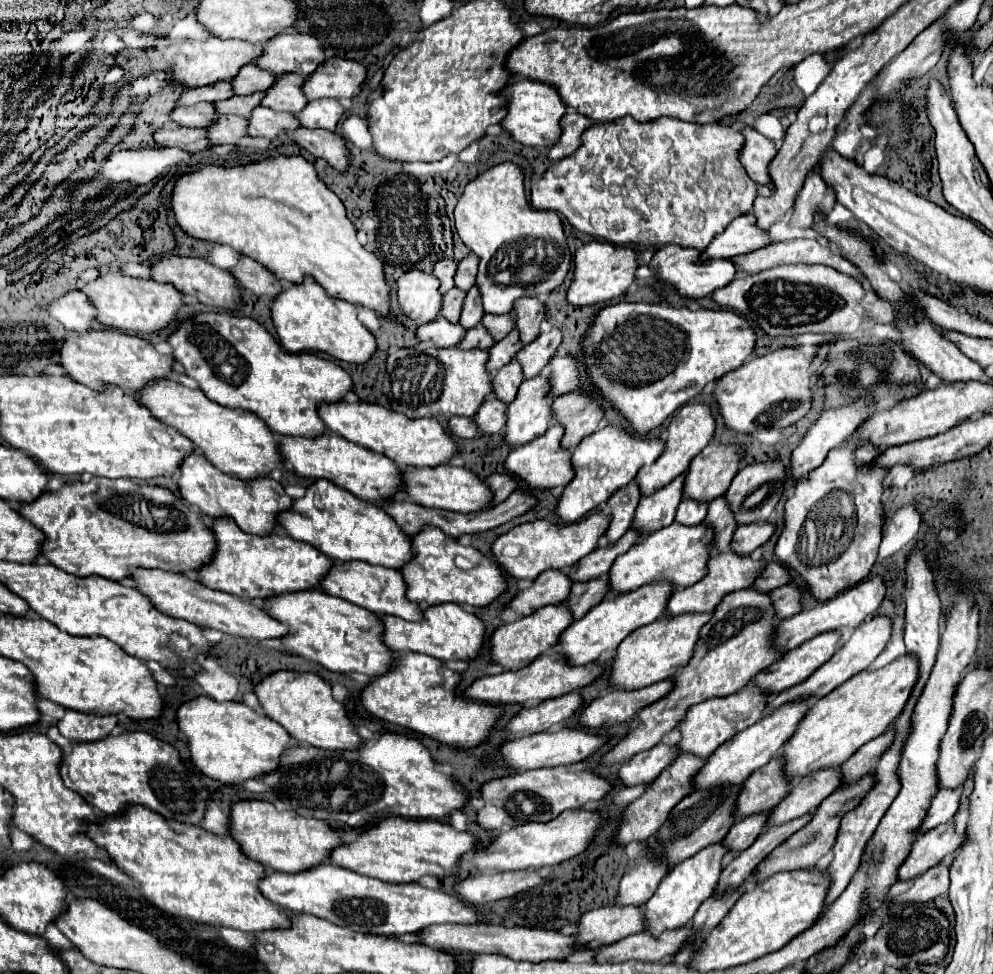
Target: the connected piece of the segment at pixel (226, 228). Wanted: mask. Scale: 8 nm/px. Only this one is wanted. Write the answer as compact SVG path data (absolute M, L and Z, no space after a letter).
M278 156L242 168L204 166L178 178L172 202L178 224L190 236L236 248L244 256L258 260L272 274L280 276L280 280L286 280L288 286L302 284L304 278L310 276L326 290L328 296L366 306L378 316L396 320L390 308L390 286L384 278L384 264L372 252L362 248L352 222L346 218L344 204L332 190L328 190L328 186L316 176L314 166L302 156Z

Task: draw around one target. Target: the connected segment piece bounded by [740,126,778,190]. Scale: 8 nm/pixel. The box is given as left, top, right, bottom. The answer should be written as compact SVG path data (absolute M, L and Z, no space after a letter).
M746 126L744 136L746 136L746 144L742 148L740 160L742 160L748 176L752 180L756 180L758 184L772 190L774 186L772 186L772 178L768 174L768 166L774 160L774 156L778 154L778 148L774 146L772 140L768 140L760 132L756 132L754 128Z

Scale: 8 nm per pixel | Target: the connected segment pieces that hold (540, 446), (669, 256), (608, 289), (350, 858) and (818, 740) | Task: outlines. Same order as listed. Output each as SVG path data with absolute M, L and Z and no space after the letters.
M552 424L552 428L548 428L548 432L544 436L532 440L528 444L516 446L506 460L506 470L512 472L514 476L518 476L522 482L526 482L528 488L544 490L544 488L566 486L574 478L574 470L572 470L572 454L560 446L562 436L564 436L564 426Z
M664 246L658 250L650 262L650 268L656 272L656 276L668 284L672 284L682 296L688 298L702 298L712 294L718 288L724 288L730 284L736 276L736 266L732 260L712 260L708 258L706 262L700 258L700 250L696 248L682 248L682 246Z
M592 240L576 250L574 262L576 268L574 268L574 280L568 288L568 302L574 306L586 306L618 298L626 292L626 288L636 278L638 252L632 246L616 246L610 242Z
M384 818L374 828L360 834L354 844L344 844L332 850L330 862L364 876L378 878L392 884L418 882L422 876L448 878L460 870L460 860L466 852L474 850L478 840L468 832L458 832L450 824L440 820L406 820L406 818Z
M900 656L878 670L862 670L830 694L822 696L808 710L800 722L796 736L788 740L782 756L786 758L786 772L790 778L806 776L808 772L840 766L866 742L882 736L894 720L904 712L906 702L918 682L918 658Z

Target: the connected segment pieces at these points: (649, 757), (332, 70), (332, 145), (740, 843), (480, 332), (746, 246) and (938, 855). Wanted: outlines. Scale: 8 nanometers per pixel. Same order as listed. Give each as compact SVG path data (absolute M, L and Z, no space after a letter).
M656 744L654 748L636 754L628 764L620 768L620 782L624 786L636 786L644 782L652 782L662 774L664 768L668 768L676 758L680 756L680 750L676 746L668 744Z
M334 58L306 78L304 94L308 100L320 98L354 98L362 92L362 84L366 82L366 68L352 60Z
M298 128L296 132L288 132L288 134L292 140L296 140L298 146L306 148L312 156L326 160L336 172L346 174L350 166L350 152L342 136L334 132L308 130L308 128Z
M752 814L742 818L740 822L736 822L728 836L722 840L722 844L732 850L732 852L742 852L746 850L762 832L764 832L764 824L768 822L768 814Z
M478 324L472 330L466 330L466 338L460 342L462 350L472 350L472 348L480 348L480 350L490 350L496 344L496 340L490 336L490 332Z
M744 214L736 218L726 228L726 232L722 232L720 236L716 236L716 240L712 240L712 244L704 250L704 256L734 258L760 250L768 244L772 244L770 232L758 228L754 214Z
M946 822L928 830L912 846L908 860L902 864L898 872L900 880L912 880L924 874L926 870L936 866L942 858L952 856L964 842L966 842L966 832L956 834L954 822Z

